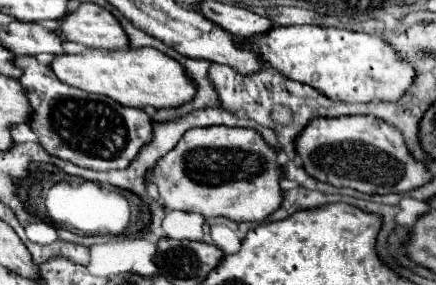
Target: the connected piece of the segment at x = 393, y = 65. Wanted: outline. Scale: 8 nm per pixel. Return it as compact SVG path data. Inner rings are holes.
M290 25L272 27L266 35L246 37L246 43L254 43L272 69L292 81L322 91L330 99L350 103L366 103L374 99L396 101L414 81L414 69L402 61L390 45L368 33L318 25Z

